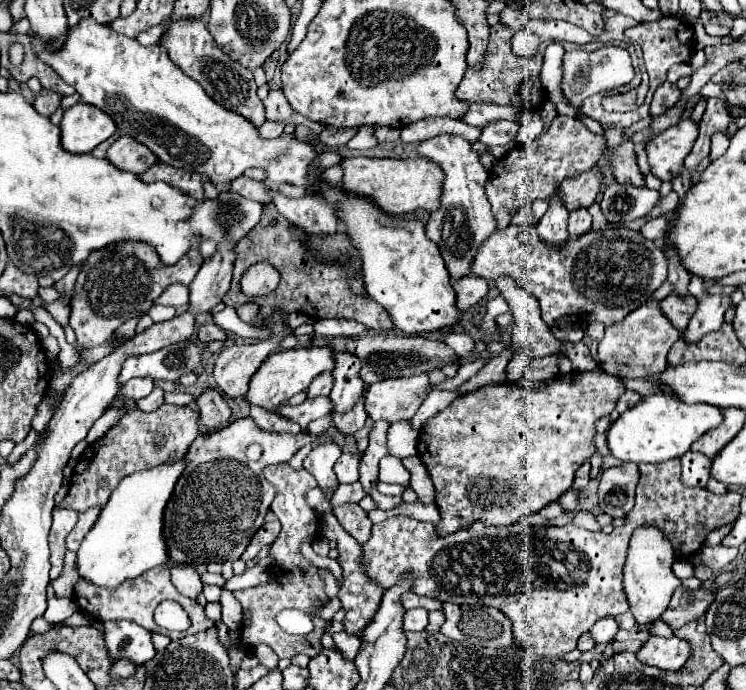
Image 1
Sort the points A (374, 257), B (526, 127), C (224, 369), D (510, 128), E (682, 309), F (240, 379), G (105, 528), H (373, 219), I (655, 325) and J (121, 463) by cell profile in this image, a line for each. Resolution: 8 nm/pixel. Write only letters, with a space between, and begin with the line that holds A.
A H
B
C F
D
E
G
I
J

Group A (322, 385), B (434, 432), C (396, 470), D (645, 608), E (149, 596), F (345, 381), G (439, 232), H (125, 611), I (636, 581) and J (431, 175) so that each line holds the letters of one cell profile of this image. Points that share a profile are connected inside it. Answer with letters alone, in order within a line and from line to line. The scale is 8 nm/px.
A
B
C
D I
E H
F
G
J

